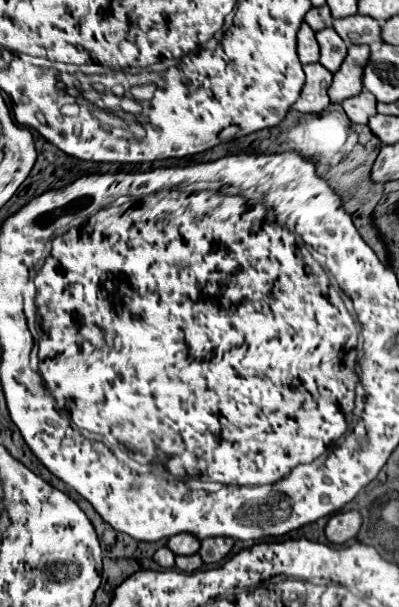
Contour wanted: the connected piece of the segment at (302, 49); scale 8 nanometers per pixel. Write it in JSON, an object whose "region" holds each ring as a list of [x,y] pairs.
{"region":[[[304,23],[298,31],[298,57],[302,61],[302,65],[308,63],[316,63],[320,59],[320,47],[318,41],[314,37],[314,31]]]}

